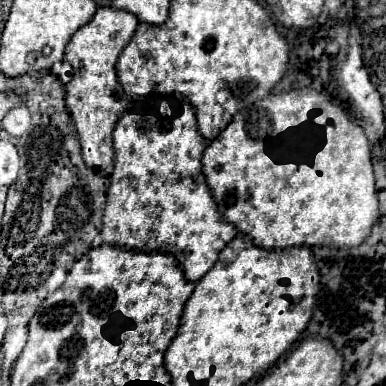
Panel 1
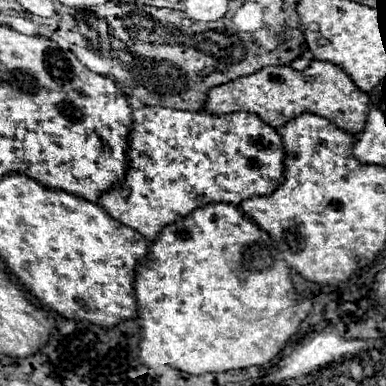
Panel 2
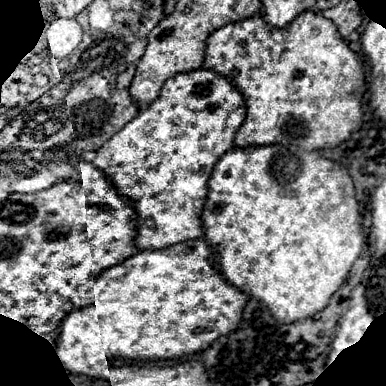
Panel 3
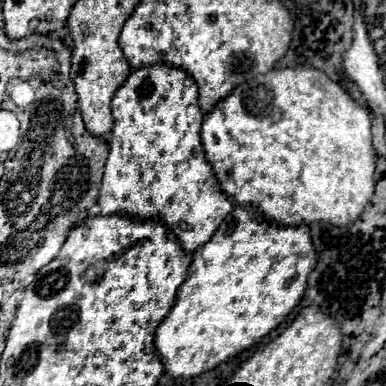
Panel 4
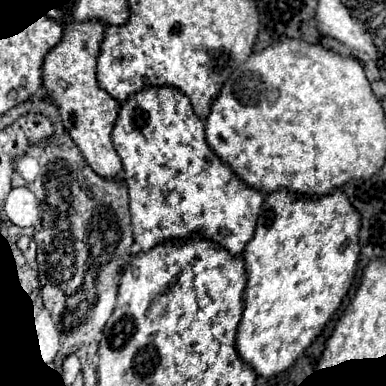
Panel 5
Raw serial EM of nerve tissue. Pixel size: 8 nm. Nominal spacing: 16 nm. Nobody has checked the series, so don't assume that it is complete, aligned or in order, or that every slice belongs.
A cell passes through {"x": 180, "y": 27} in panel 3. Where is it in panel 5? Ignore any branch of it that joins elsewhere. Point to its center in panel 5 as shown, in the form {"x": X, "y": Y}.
{"x": 88, "y": 113}

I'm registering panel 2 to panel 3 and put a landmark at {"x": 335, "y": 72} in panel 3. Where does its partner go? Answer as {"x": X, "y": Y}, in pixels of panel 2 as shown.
{"x": 362, "y": 231}

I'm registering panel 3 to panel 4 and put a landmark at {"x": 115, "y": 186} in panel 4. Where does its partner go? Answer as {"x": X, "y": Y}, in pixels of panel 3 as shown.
{"x": 120, "y": 148}

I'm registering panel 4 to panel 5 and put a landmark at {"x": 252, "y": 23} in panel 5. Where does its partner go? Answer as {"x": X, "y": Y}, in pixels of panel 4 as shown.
{"x": 284, "y": 39}

